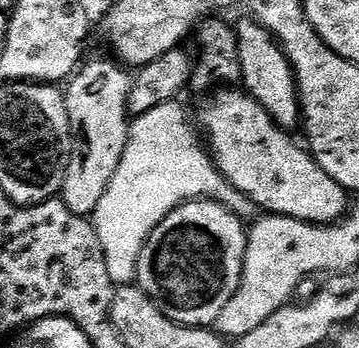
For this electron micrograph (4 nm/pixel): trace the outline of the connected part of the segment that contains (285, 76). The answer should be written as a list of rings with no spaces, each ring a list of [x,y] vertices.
[[[246,17],[237,23],[239,52],[241,53],[242,86],[256,99],[259,105],[273,117],[277,126],[284,129],[298,128],[301,123],[299,110],[299,88],[295,71],[285,57],[283,48],[253,17]]]

